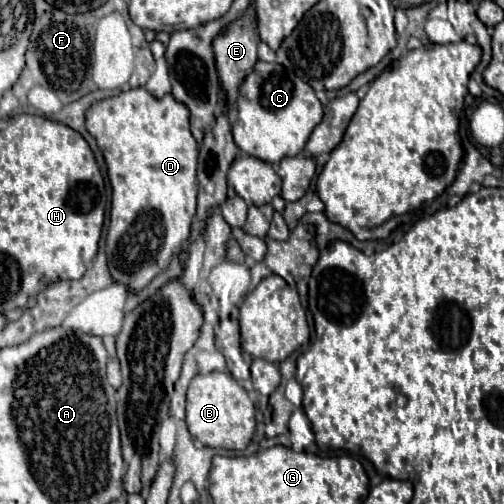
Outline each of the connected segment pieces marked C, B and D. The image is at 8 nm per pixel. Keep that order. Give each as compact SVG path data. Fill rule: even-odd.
M258 60L256 68L244 78L236 110L236 122L232 126L236 146L248 156L268 164L280 162L286 156L298 156L324 116L324 108L308 82L280 64L262 60Z
M210 372L192 378L188 386L186 424L192 438L200 440L204 446L224 448L224 450L244 450L250 444L256 428L254 414L256 408L248 392L230 374Z
M134 88L130 92L120 92L116 96L94 102L86 110L86 128L96 138L104 154L108 164L108 178L112 184L110 226L106 238L108 268L116 282L124 282L134 292L138 292L156 274L160 274L172 260L174 252L184 246L190 234L190 222L196 214L198 144L190 132L188 106L176 102L172 94L156 98L146 88Z

